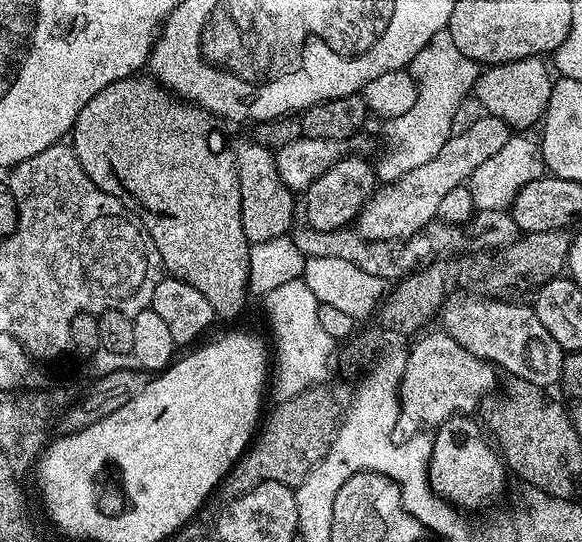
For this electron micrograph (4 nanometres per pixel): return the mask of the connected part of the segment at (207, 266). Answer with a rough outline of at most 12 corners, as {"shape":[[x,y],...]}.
{"shape":[[151,75],[70,146],[217,318],[250,300],[236,155]]}

